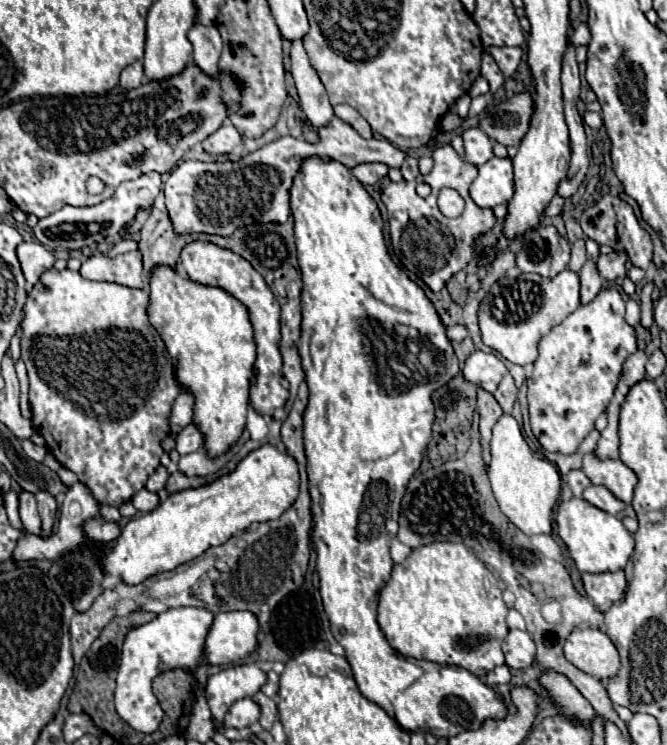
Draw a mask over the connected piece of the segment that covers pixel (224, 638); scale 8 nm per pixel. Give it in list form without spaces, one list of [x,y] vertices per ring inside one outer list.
[[[219,612],[209,628],[203,662],[209,666],[223,666],[241,660],[257,646],[259,624],[251,612]]]

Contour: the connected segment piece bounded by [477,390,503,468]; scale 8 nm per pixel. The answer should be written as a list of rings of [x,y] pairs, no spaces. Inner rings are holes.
[[[479,390],[479,394],[477,394],[477,410],[481,414],[479,432],[481,432],[483,460],[485,460],[485,468],[489,468],[489,436],[491,436],[493,424],[503,416],[503,410],[497,404],[497,400],[489,392],[485,392],[485,390]]]

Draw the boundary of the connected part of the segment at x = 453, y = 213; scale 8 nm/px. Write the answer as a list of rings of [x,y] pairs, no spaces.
[[[442,188],[438,196],[438,207],[446,217],[458,217],[464,210],[465,202],[456,190]]]

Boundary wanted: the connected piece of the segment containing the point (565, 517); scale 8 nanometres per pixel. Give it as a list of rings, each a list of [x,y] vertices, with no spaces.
[[[571,498],[569,502],[559,504],[555,520],[557,520],[557,532],[567,544],[569,556],[581,574],[619,572],[625,568],[633,552],[633,536],[627,532],[627,528],[619,518],[587,504],[583,498]]]

